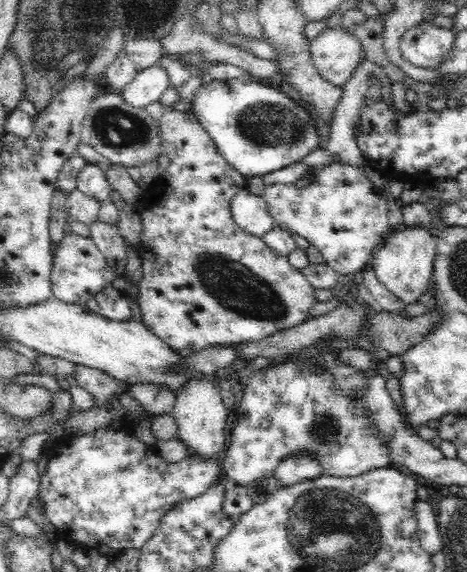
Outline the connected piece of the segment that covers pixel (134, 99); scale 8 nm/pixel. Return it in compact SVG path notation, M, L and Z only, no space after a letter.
M159 65L151 66L145 71L138 71L135 79L121 91L121 96L131 106L146 108L169 89L171 78L167 70Z

